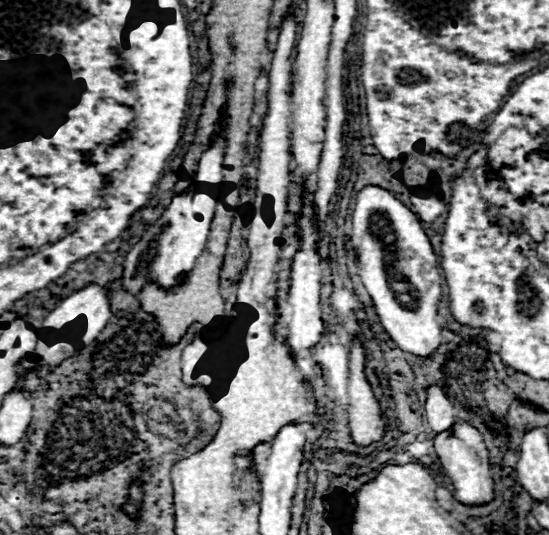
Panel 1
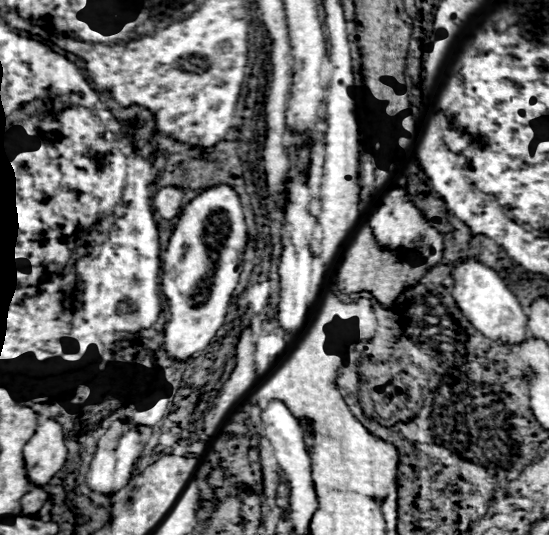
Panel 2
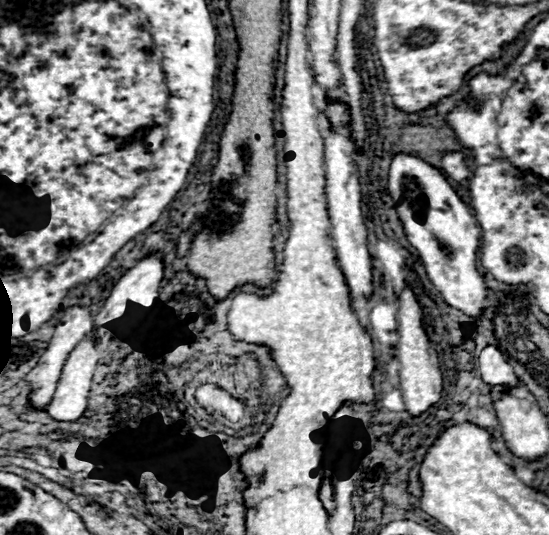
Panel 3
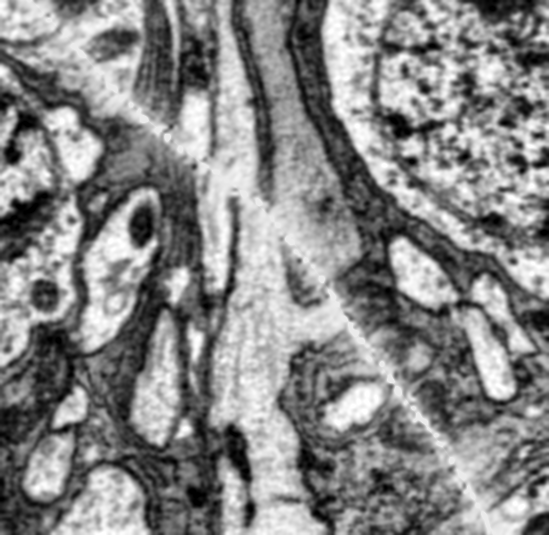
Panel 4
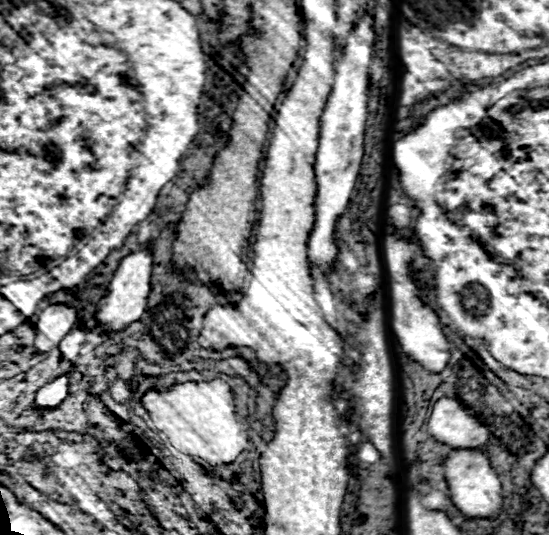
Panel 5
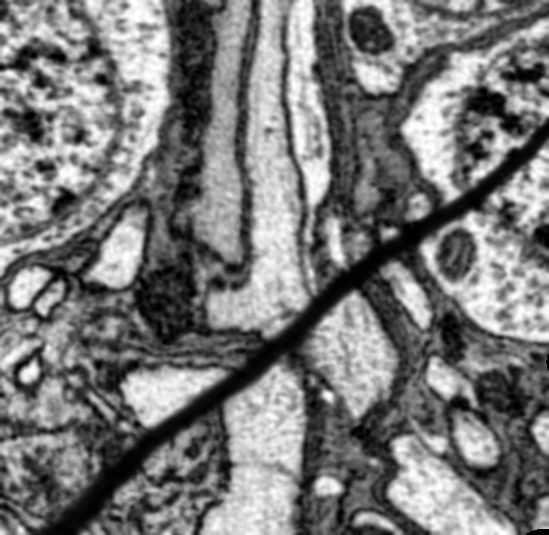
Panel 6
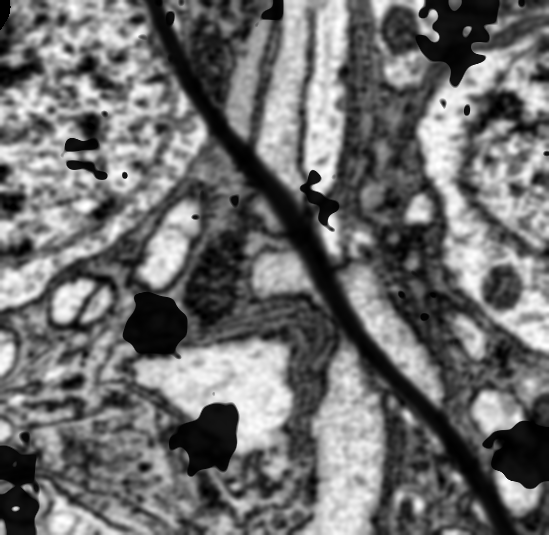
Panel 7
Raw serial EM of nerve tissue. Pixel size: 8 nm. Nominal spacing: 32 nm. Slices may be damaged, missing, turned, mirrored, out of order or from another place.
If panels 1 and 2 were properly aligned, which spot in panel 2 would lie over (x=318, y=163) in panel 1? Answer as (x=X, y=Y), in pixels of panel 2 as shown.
(x=291, y=167)

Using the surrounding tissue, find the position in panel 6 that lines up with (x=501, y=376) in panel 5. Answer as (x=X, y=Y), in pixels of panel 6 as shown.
(x=476, y=335)

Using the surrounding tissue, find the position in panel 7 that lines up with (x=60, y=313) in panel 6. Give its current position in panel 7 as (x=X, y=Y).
(x=103, y=330)

